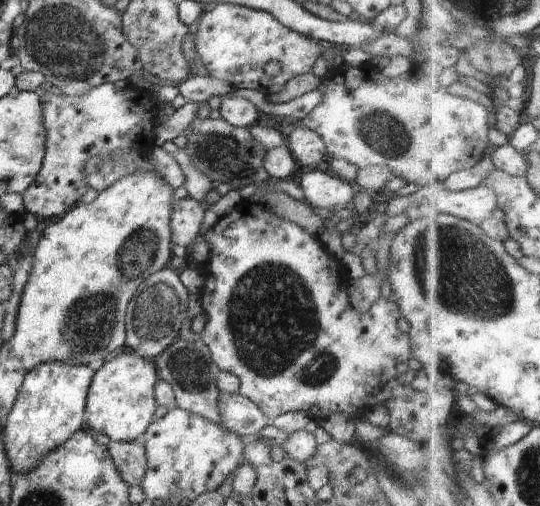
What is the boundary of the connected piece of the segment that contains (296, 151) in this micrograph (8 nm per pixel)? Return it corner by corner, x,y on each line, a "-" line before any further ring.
300,123
285,138
292,156
305,167
313,167
328,159
324,139

